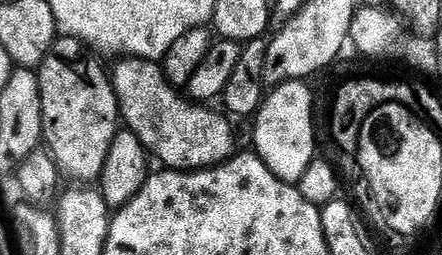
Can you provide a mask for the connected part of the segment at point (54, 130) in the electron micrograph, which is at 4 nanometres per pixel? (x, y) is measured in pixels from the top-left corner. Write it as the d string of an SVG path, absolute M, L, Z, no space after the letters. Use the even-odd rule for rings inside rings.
M59 36L54 46L46 53L42 64L37 66L38 86L42 100L42 127L44 141L49 154L56 160L61 172L68 178L75 177L78 183L94 183L101 178L108 151L114 136L120 132L118 97L114 93L114 82L108 69L105 69L97 56L88 52L87 46L74 37Z

